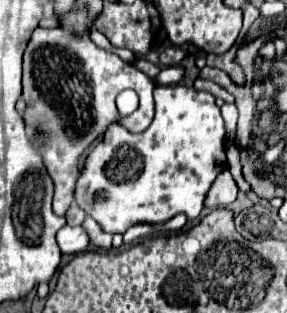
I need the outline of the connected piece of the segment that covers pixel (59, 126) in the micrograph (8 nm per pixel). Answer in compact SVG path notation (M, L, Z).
M37 27L31 35L31 41L27 43L27 49L23 53L23 101L25 101L25 113L23 119L33 125L39 131L37 147L43 157L43 165L47 173L51 173L53 185L55 185L55 195L53 195L53 211L55 215L63 217L73 203L73 187L79 175L79 155L89 147L89 143L105 131L105 127L119 119L119 111L115 107L115 97L123 89L133 89L139 95L139 107L133 111L129 117L119 119L129 131L139 133L147 129L153 121L153 81L137 71L133 65L121 61L115 53L107 53L99 49L91 39L79 39L67 29L41 29Z

